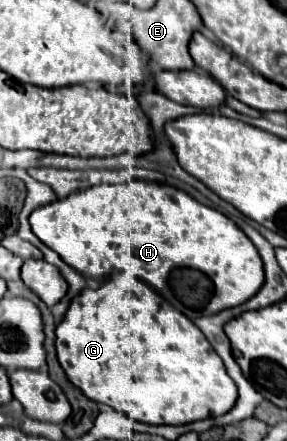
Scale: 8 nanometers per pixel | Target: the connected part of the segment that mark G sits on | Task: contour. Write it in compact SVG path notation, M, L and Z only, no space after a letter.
M113 273L109 277L109 281L105 281L99 289L85 289L81 291L69 305L63 321L57 325L55 329L55 349L57 349L57 359L67 375L67 379L83 391L85 397L97 401L97 403L105 403L117 411L127 413L129 417L133 417L135 421L141 423L151 423L151 425L173 425L173 423L193 423L199 419L207 419L207 417L217 417L227 413L237 399L237 387L233 383L233 379L227 375L223 361L217 357L217 353L213 351L213 347L209 345L209 341L205 341L205 335L197 329L197 325L187 319L181 311L177 311L173 305L169 305L153 287L145 285L143 281L139 281L137 277L129 277L125 273Z

